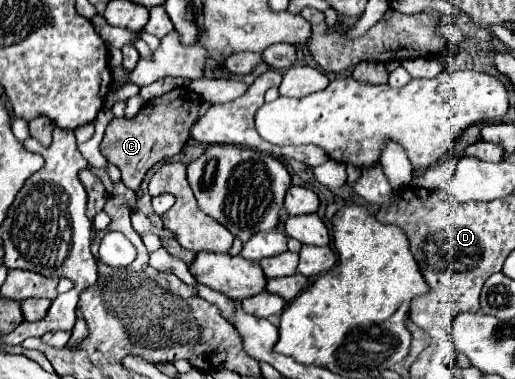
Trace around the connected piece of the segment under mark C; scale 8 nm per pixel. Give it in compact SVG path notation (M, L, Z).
M180 86L158 98L148 100L142 110L132 120L112 120L106 128L104 140L100 144L102 156L120 168L122 182L130 190L138 190L144 174L158 162L172 158L182 150L190 138L190 128L198 120L198 110L204 104L202 96L194 90Z

